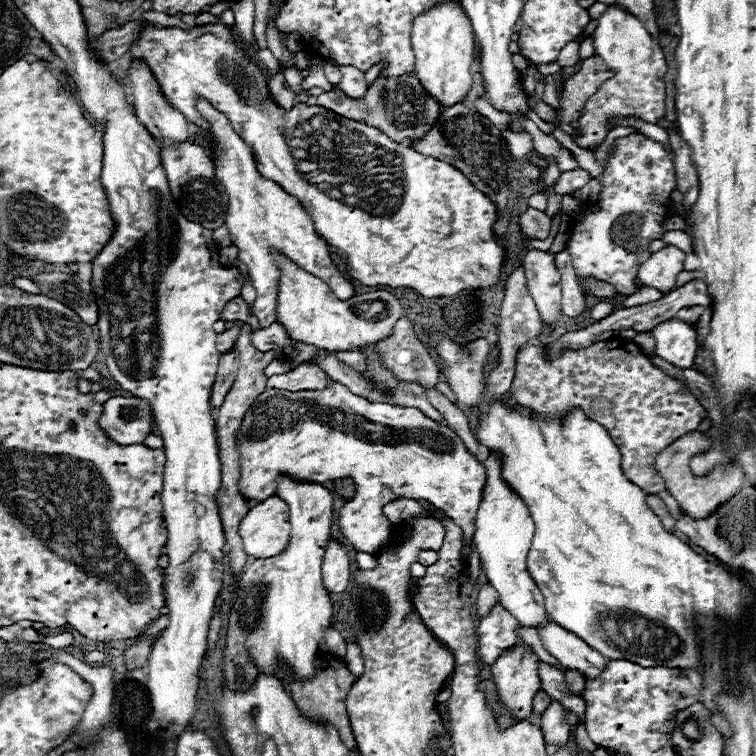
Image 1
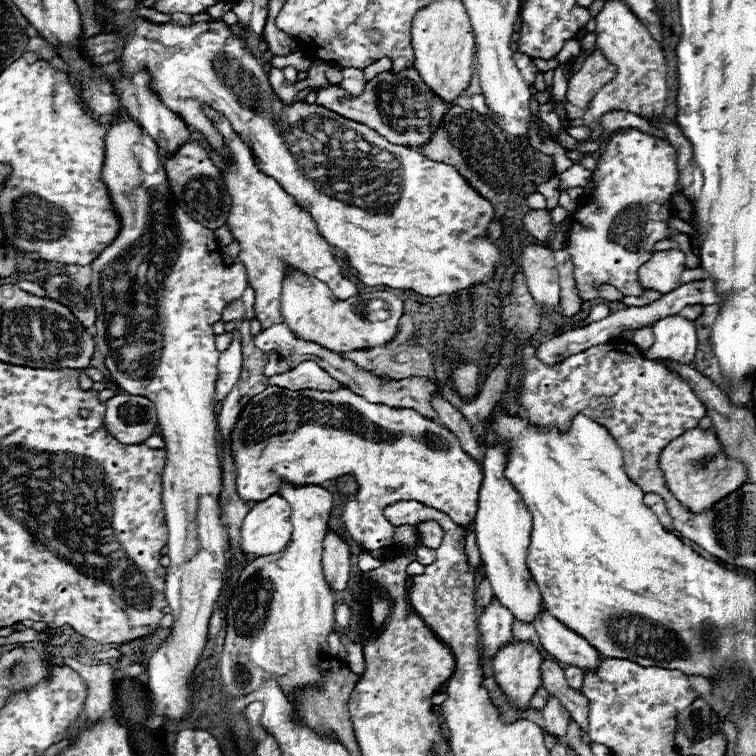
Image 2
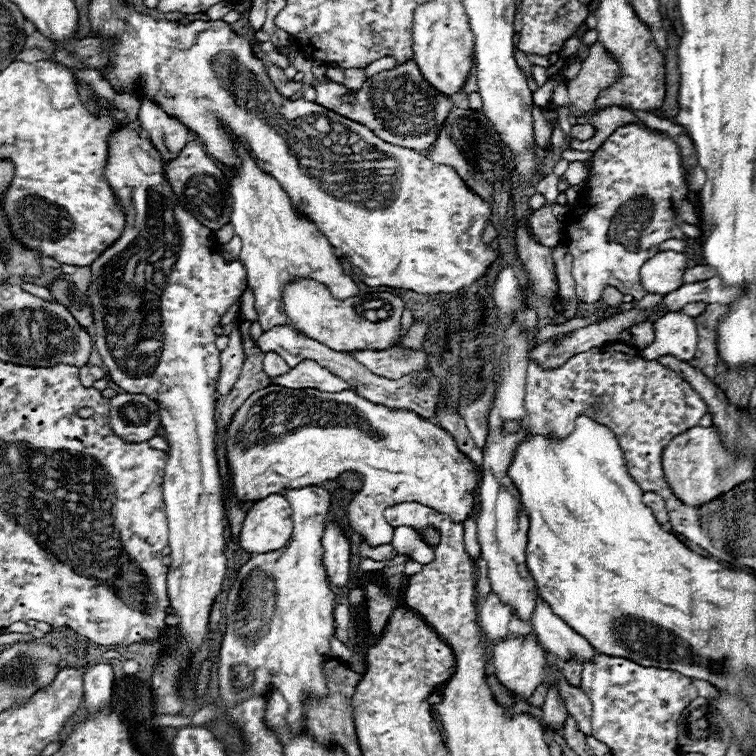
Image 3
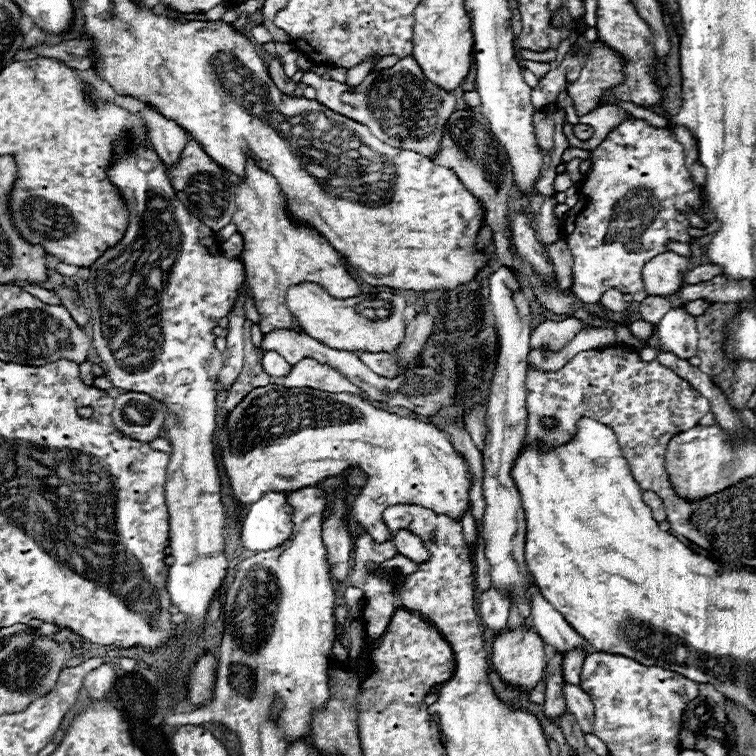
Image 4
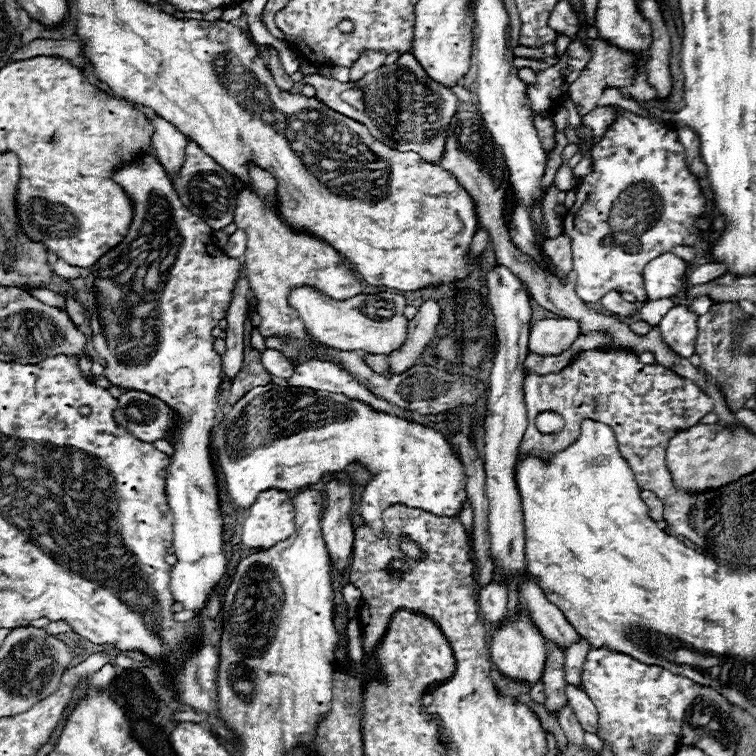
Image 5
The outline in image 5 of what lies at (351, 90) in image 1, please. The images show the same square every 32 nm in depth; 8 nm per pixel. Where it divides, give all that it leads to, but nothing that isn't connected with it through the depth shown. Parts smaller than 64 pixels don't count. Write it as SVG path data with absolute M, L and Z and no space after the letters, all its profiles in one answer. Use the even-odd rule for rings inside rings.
M366 52L352 68L350 68L350 82L358 82L360 78L364 78L368 72L376 70L382 62L384 62L386 54L382 52Z

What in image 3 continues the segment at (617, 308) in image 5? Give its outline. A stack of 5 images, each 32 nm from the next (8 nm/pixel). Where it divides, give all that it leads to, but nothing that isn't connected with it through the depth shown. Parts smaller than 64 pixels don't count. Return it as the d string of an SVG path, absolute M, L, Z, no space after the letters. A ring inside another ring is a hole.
M606 286L604 290L602 290L602 300L608 304L608 306L614 306L614 308L620 308L624 302L622 302L622 298L624 298L624 294L622 292L618 292L616 288L612 288L612 286Z

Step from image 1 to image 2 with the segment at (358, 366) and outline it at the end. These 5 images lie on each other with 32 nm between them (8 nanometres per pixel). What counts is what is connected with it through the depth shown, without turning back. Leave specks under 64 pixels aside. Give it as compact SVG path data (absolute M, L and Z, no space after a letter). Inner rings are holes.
M404 314L400 320L398 320L398 328L396 328L396 336L382 344L382 346L376 346L372 350L352 350L352 352L346 352L342 354L342 358L346 360L352 360L356 366L360 368L368 368L372 372L384 372L388 374L390 378L394 380L402 380L402 378L414 378L414 376L422 376L430 382L436 380L436 370L434 370L434 364L432 364L432 358L430 354L424 350L424 346L420 344L410 344L412 340L412 330L414 330L414 324L412 324L412 318L408 314Z

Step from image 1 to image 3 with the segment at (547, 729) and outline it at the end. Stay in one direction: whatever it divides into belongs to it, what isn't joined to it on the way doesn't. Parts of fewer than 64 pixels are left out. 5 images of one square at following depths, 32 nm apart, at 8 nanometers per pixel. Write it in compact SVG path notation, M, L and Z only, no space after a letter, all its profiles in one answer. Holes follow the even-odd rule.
M550 688L548 690L548 700L544 702L544 708L542 708L544 726L550 726L550 728L554 728L554 730L558 730L562 734L566 718L568 718L568 712L566 712L562 700L558 698L558 692Z

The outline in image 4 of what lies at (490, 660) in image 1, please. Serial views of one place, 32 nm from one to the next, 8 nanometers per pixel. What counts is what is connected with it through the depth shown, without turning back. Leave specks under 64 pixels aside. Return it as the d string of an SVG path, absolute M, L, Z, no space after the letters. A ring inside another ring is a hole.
M490 588L478 598L478 614L486 630L492 632L492 636L506 632L508 626L508 614L510 614L510 602L504 600L502 592Z

